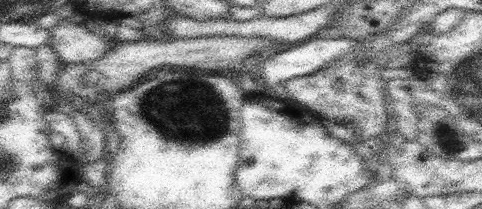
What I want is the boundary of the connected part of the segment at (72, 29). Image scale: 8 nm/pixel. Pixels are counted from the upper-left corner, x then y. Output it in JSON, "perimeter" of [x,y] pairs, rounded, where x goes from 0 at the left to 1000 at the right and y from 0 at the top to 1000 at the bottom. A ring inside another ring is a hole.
{"perimeter":[[[122,100],[102,134],[102,206],[131,306],[187,301],[216,273],[239,196],[220,167],[199,167],[174,120]]]}

